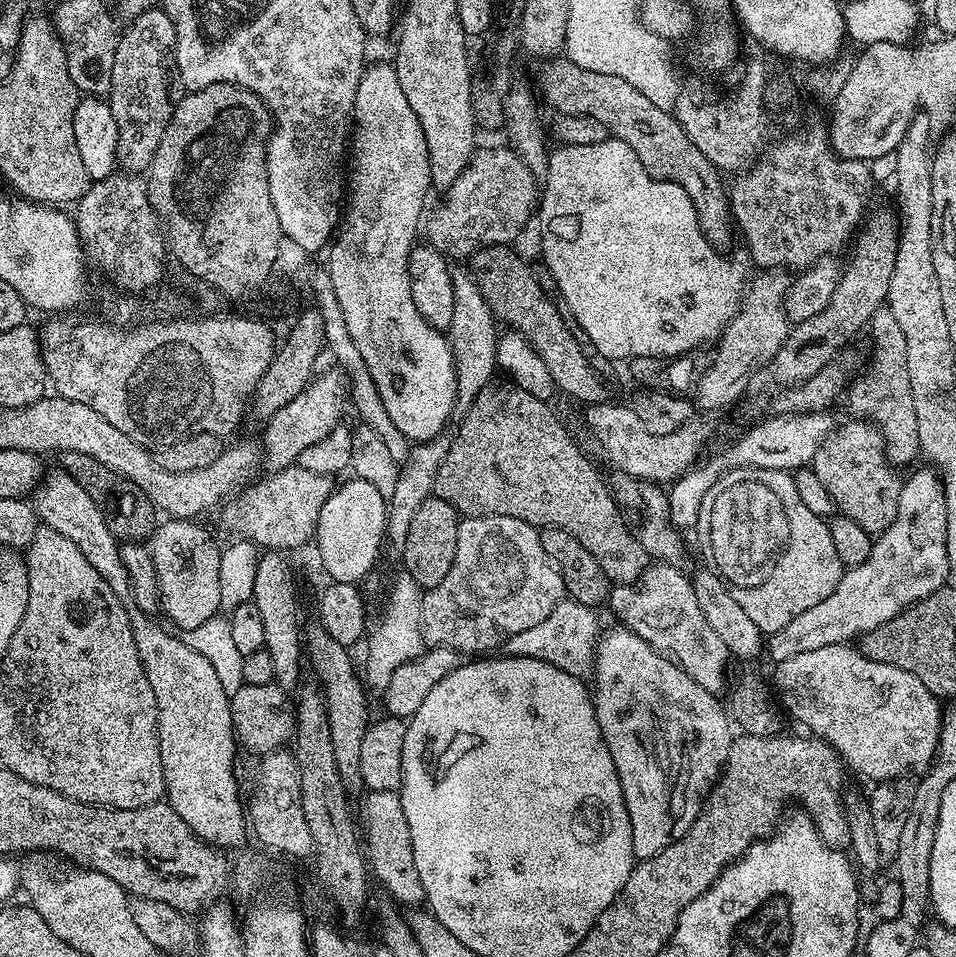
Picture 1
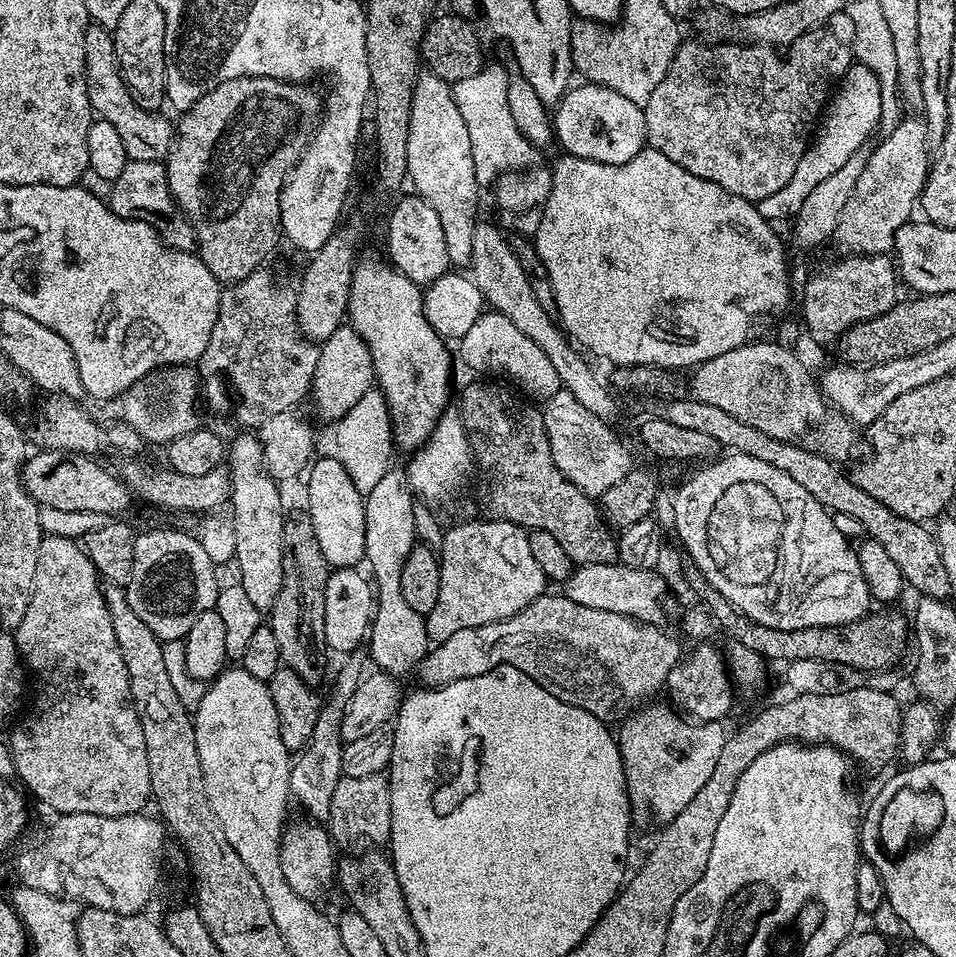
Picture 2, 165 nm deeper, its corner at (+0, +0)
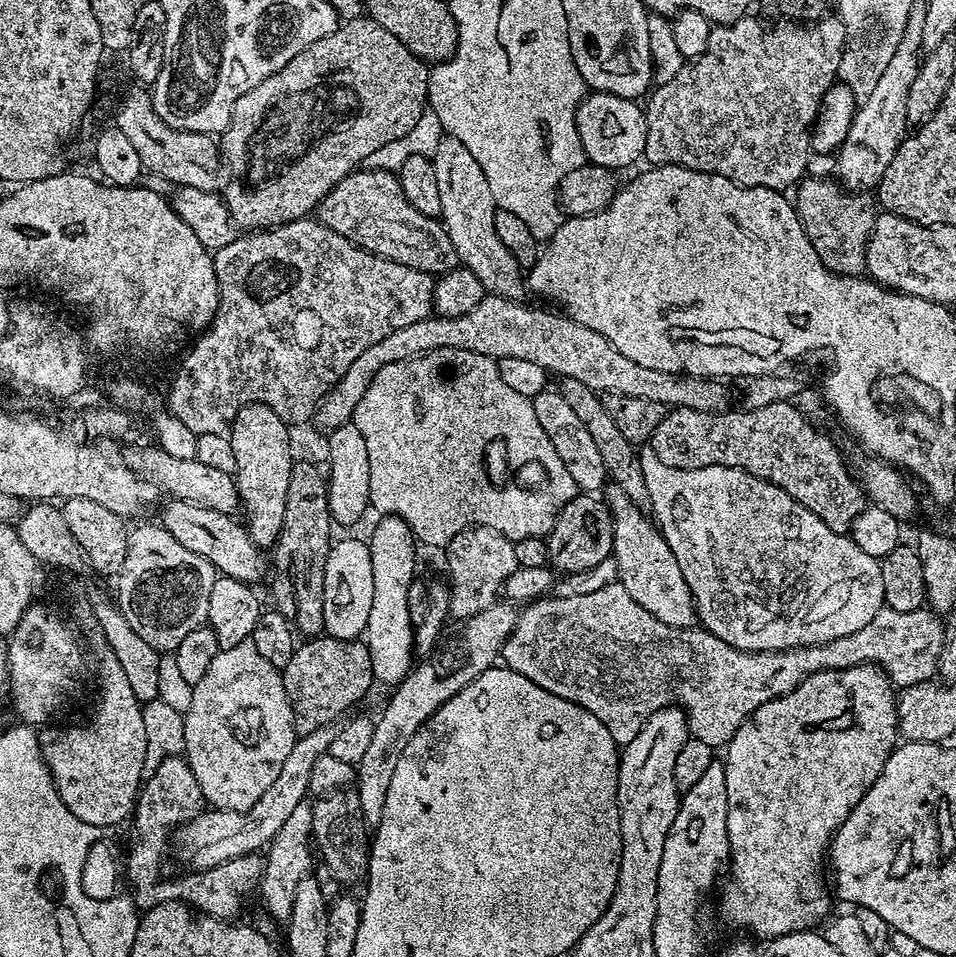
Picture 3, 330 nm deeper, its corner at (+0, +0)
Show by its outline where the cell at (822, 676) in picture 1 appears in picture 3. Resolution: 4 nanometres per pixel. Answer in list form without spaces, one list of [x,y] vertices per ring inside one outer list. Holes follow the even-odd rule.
[[[612,486],[607,492],[606,503],[612,511],[614,526],[612,556],[618,566],[618,583],[630,598],[634,598],[634,602],[638,602],[638,606],[642,606],[642,610],[650,610],[658,622],[666,622],[666,626],[675,628],[693,627],[698,620],[696,603],[692,600],[690,586],[686,586],[686,578],[682,578],[674,550],[666,546],[666,538],[646,515],[645,509],[634,506],[621,488]]]

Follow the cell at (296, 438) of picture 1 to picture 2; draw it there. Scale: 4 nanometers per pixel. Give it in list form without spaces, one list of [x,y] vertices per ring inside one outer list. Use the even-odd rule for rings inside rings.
[[[340,325],[319,347],[318,364],[312,379],[311,400],[317,414],[329,424],[340,420],[374,386],[375,374],[369,348],[351,325]]]

